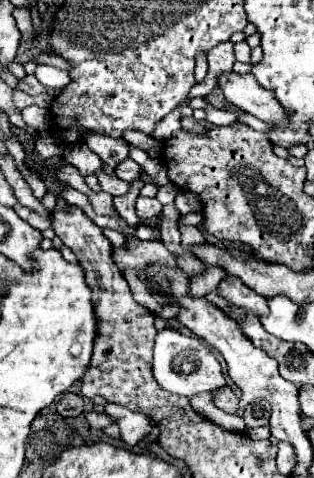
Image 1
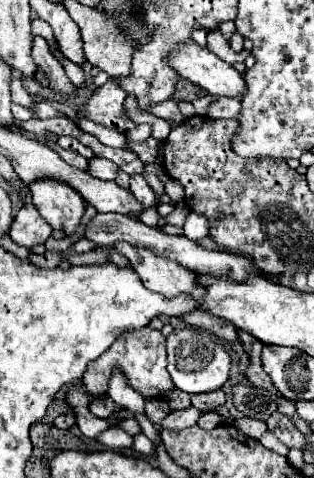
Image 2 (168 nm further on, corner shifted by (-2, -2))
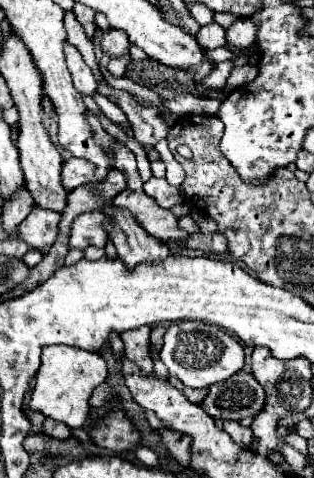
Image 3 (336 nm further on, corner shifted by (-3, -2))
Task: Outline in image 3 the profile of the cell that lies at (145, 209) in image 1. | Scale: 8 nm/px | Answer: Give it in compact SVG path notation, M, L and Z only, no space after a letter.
M113 143L111 145L111 153L115 157L115 169L123 171L125 177L127 177L127 187L133 189L133 191L139 191L143 189L143 181L139 177L139 171L137 171L137 161L135 161L135 155L123 145L123 143Z

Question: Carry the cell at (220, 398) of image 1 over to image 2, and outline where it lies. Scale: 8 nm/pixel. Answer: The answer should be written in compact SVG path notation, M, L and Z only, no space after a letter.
M222 389L202 393L202 395L192 395L192 405L200 411L214 411L224 403L226 403L226 393Z

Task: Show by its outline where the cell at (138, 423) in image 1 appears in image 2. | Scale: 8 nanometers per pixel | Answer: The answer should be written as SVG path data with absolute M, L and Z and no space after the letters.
M144 433L134 435L134 449L142 455L154 455L154 443Z

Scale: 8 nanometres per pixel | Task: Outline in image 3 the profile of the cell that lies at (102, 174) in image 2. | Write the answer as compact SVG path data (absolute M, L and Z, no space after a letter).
M65 159L63 161L63 187L67 191L73 191L75 187L83 185L85 181L89 181L95 173L95 167L85 161L85 159Z

